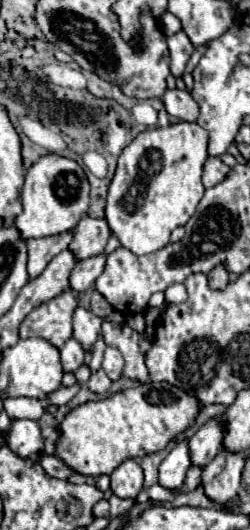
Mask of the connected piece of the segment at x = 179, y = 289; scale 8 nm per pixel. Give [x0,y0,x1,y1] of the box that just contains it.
[166,285,188,303]

